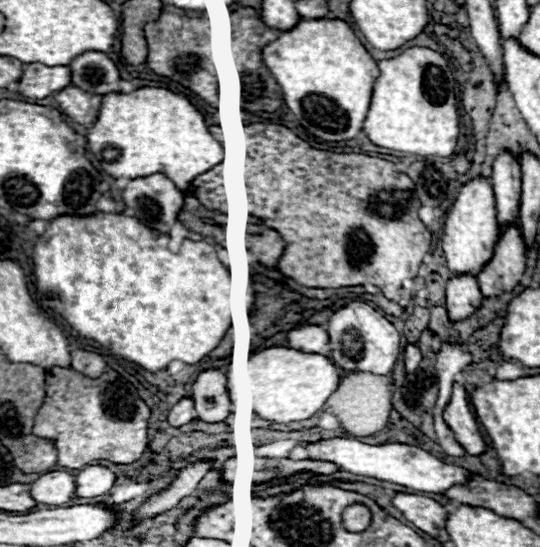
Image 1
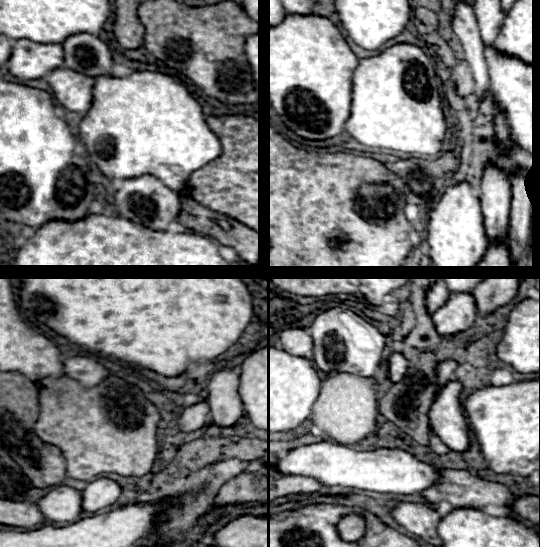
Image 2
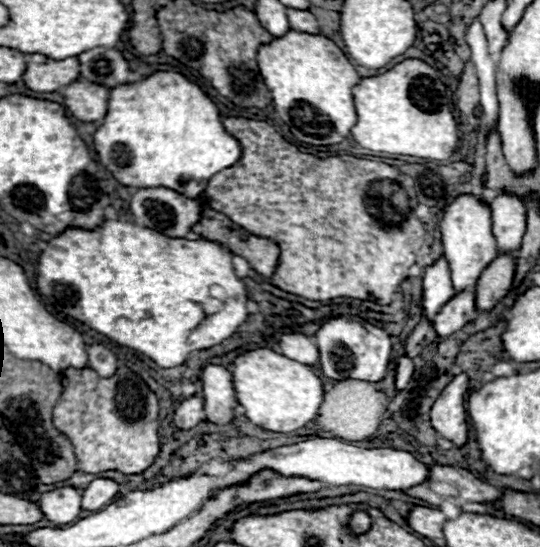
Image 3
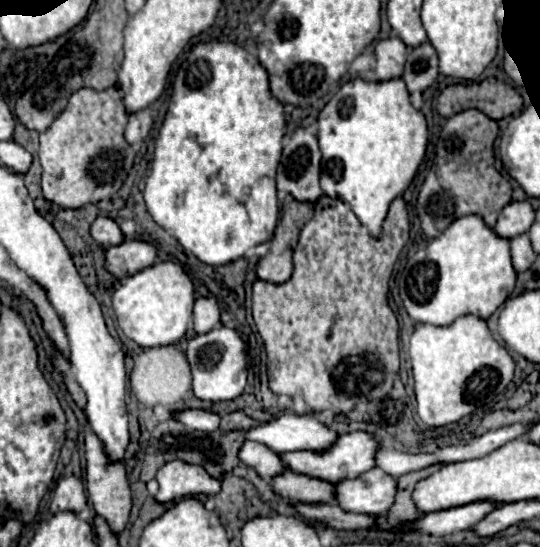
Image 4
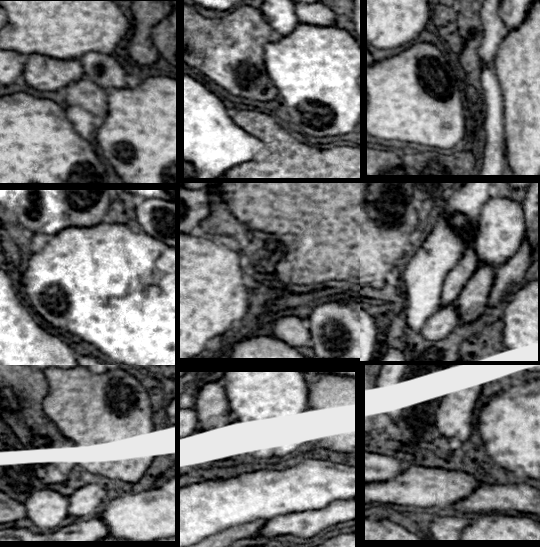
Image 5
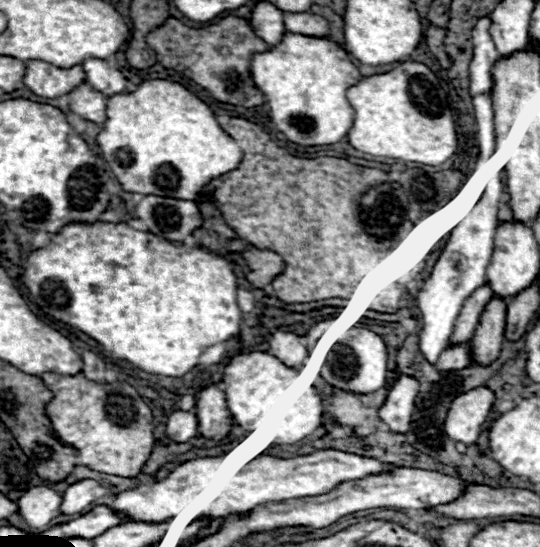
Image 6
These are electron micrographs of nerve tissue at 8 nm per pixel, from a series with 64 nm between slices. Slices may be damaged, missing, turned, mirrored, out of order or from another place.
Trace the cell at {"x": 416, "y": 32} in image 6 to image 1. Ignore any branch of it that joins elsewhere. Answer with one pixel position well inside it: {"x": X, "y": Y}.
{"x": 390, "y": 8}

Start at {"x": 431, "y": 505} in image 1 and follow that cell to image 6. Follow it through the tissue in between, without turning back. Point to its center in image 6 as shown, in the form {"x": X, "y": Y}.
{"x": 456, "y": 538}

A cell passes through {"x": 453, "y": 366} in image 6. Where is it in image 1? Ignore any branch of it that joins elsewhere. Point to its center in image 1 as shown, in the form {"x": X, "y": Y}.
{"x": 463, "y": 294}

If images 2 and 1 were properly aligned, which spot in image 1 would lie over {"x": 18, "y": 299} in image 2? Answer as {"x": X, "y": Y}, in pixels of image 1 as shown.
{"x": 32, "y": 289}

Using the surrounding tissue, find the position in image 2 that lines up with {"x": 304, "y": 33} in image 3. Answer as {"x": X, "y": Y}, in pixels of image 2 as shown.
{"x": 302, "y": 20}

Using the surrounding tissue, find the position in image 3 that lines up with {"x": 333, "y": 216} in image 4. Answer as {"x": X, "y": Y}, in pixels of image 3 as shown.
{"x": 227, "y": 191}

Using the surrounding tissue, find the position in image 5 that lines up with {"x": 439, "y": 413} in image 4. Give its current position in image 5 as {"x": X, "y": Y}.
{"x": 450, "y": 123}

